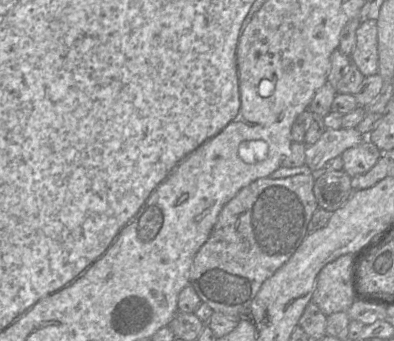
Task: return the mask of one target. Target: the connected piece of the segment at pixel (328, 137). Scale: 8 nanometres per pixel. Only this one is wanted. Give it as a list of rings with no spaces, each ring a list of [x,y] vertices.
[[[326,128],[319,140],[313,145],[307,145],[305,164],[312,173],[324,170],[326,162],[366,139],[357,128]]]

